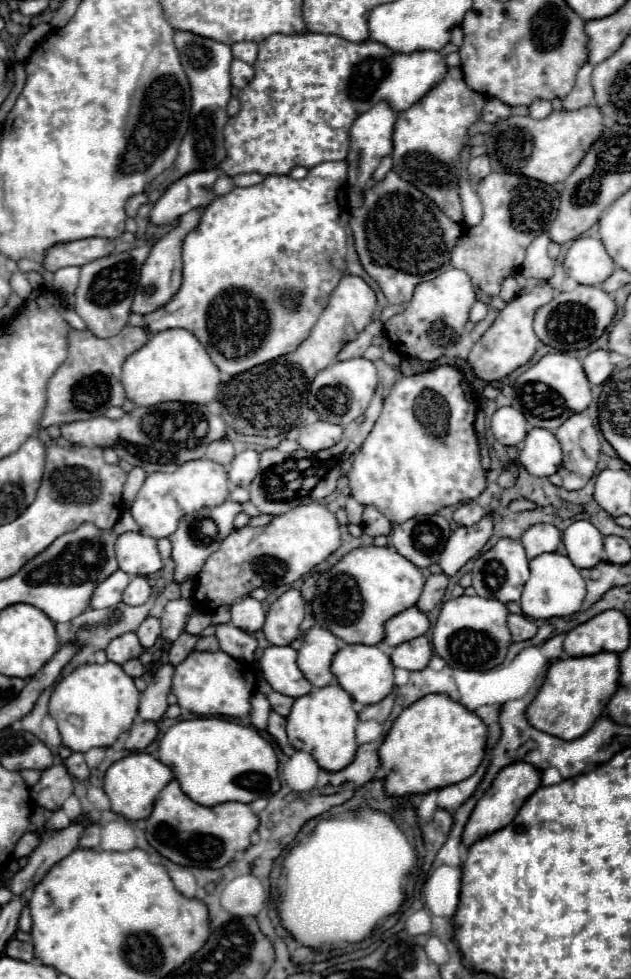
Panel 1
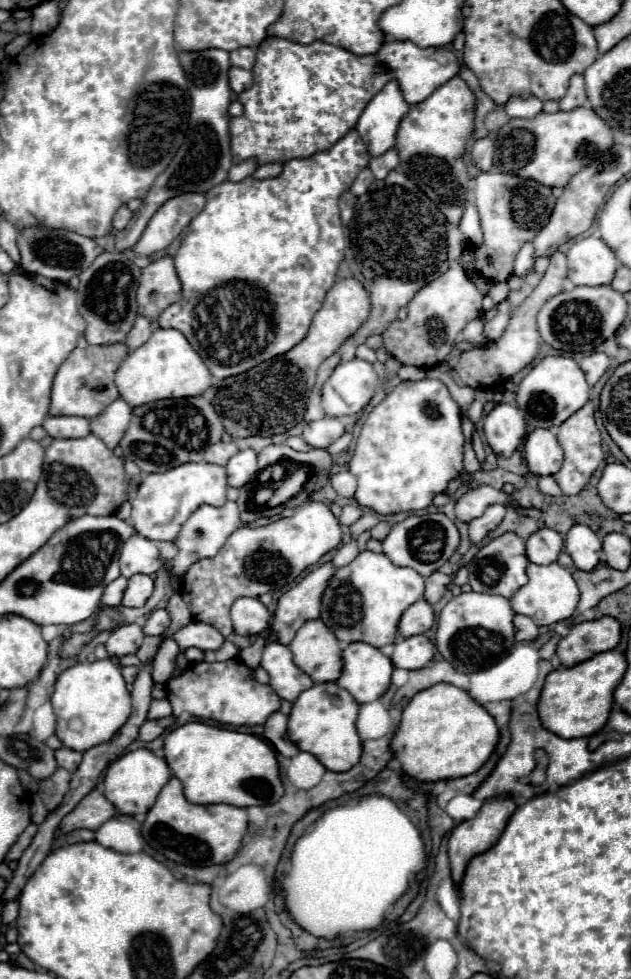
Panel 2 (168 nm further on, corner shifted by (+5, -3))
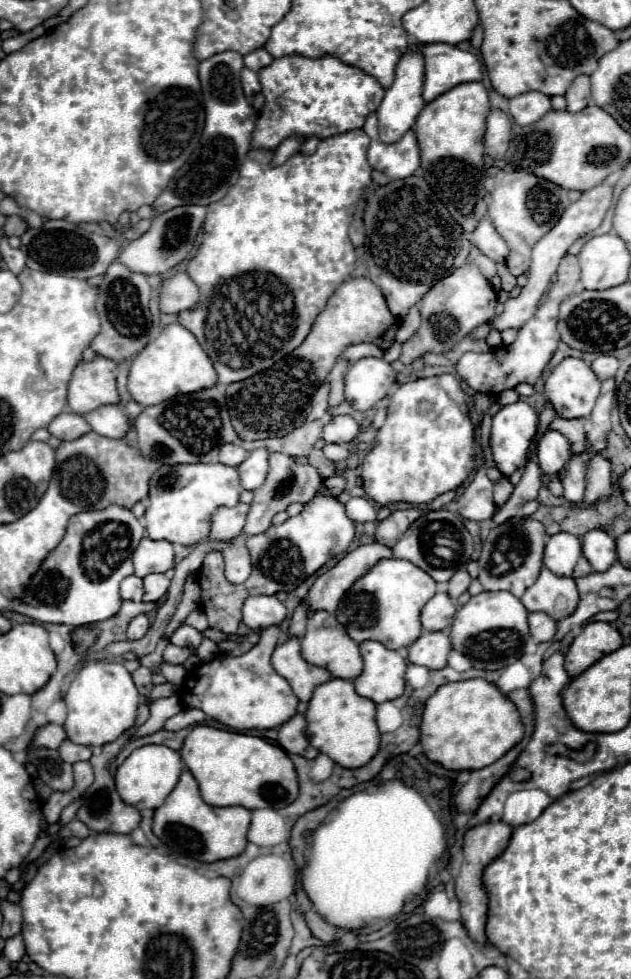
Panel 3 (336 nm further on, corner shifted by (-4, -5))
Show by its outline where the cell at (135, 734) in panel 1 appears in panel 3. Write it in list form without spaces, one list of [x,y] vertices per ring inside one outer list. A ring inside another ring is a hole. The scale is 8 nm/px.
[[[185,709],[185,711],[173,715],[171,719],[167,719],[165,725],[163,725],[163,729],[167,729],[167,731],[179,731],[179,729],[197,725],[201,721],[205,721],[205,713],[201,713],[201,709]]]

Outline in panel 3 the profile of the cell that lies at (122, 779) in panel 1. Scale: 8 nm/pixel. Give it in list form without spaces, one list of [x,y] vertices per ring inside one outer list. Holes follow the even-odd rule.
[[[145,745],[135,749],[123,765],[115,773],[115,785],[121,795],[121,799],[135,807],[135,809],[157,809],[163,805],[165,797],[173,791],[173,787],[179,781],[179,775],[183,771],[183,761],[177,751],[165,747],[165,745]]]

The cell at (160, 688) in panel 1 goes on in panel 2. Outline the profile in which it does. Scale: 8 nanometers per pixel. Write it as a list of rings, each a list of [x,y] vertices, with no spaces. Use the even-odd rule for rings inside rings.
[[[164,637],[154,659],[152,659],[152,679],[156,683],[166,683],[176,667],[178,657],[178,643],[172,637]]]

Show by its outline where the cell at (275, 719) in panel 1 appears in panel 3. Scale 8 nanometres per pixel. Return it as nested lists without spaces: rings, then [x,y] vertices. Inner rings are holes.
[[[293,715],[289,721],[285,721],[279,727],[279,739],[277,743],[287,751],[301,755],[305,759],[313,759],[319,755],[317,749],[313,749],[305,737],[305,717],[303,715]]]

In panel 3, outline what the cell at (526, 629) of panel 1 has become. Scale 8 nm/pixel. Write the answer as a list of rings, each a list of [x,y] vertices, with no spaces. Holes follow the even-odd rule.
[[[531,613],[529,615],[529,633],[535,643],[551,641],[555,635],[555,629],[557,629],[557,623],[553,619],[545,617],[545,613]]]

